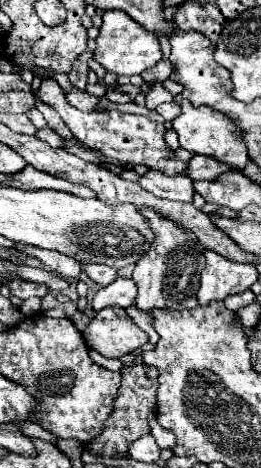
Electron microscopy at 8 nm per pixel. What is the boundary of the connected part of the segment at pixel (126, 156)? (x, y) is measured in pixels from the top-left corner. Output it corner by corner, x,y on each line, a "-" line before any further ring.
43,79
35,97
39,101
51,105
81,143
99,149
101,153
105,153
111,159
117,159
127,165
143,163
149,169
165,171
165,175
179,175
185,169
185,163
173,159
173,151
169,151
163,141
165,127
159,123
153,123
151,119
147,119
143,115
131,115
131,113
119,113
119,111
89,111
89,113
79,111
73,105
69,105
63,89
59,87
59,83
55,79

